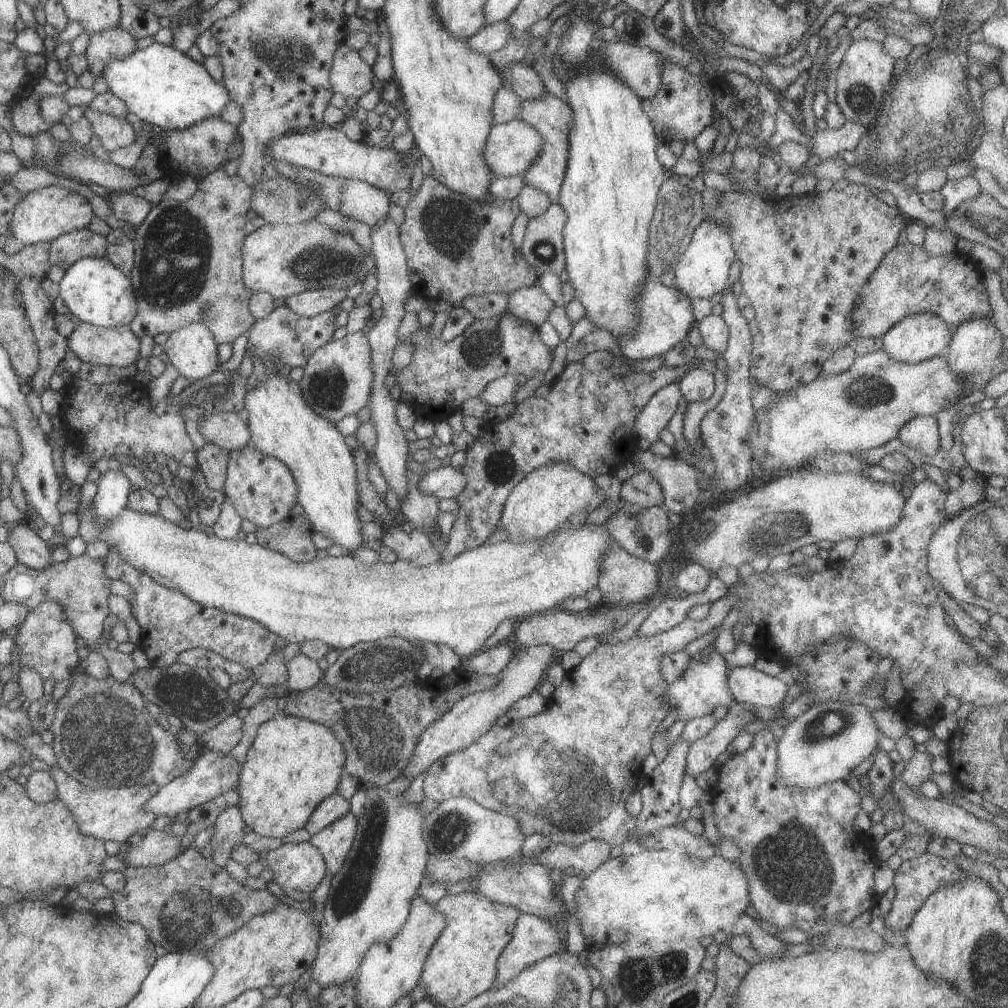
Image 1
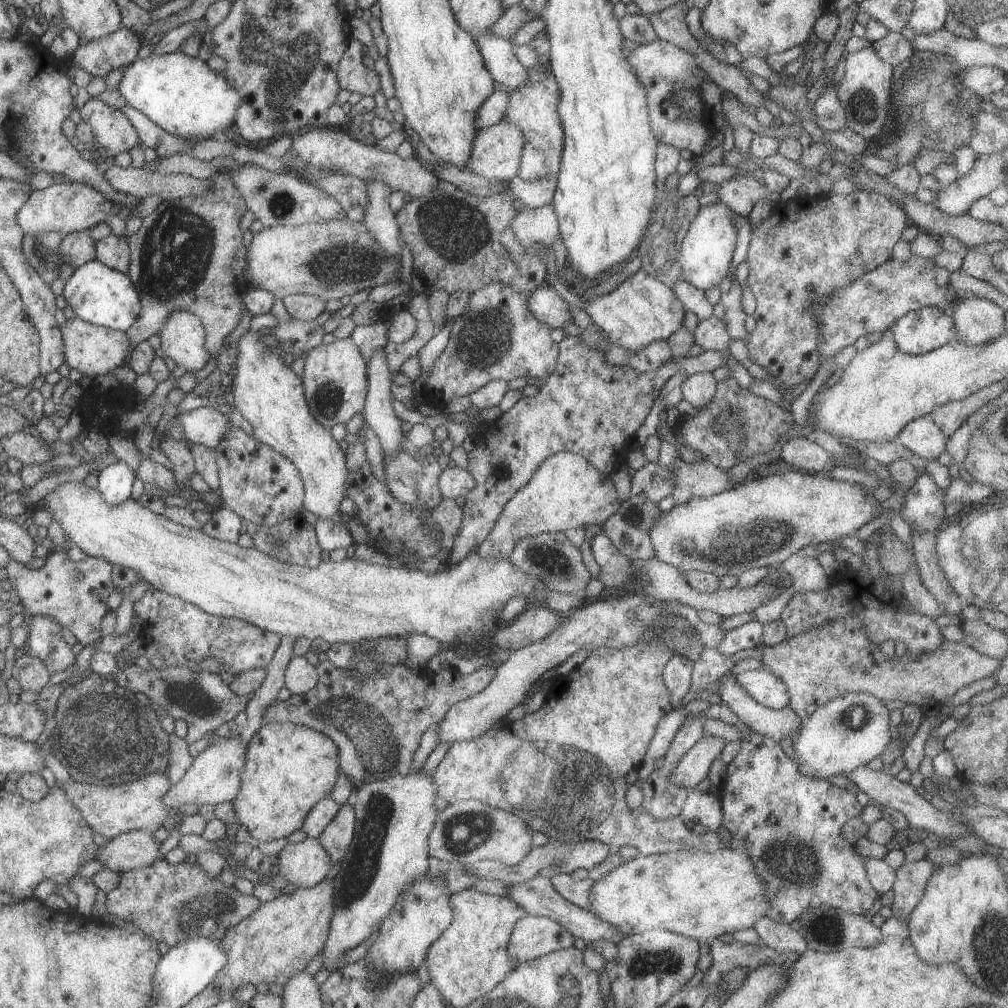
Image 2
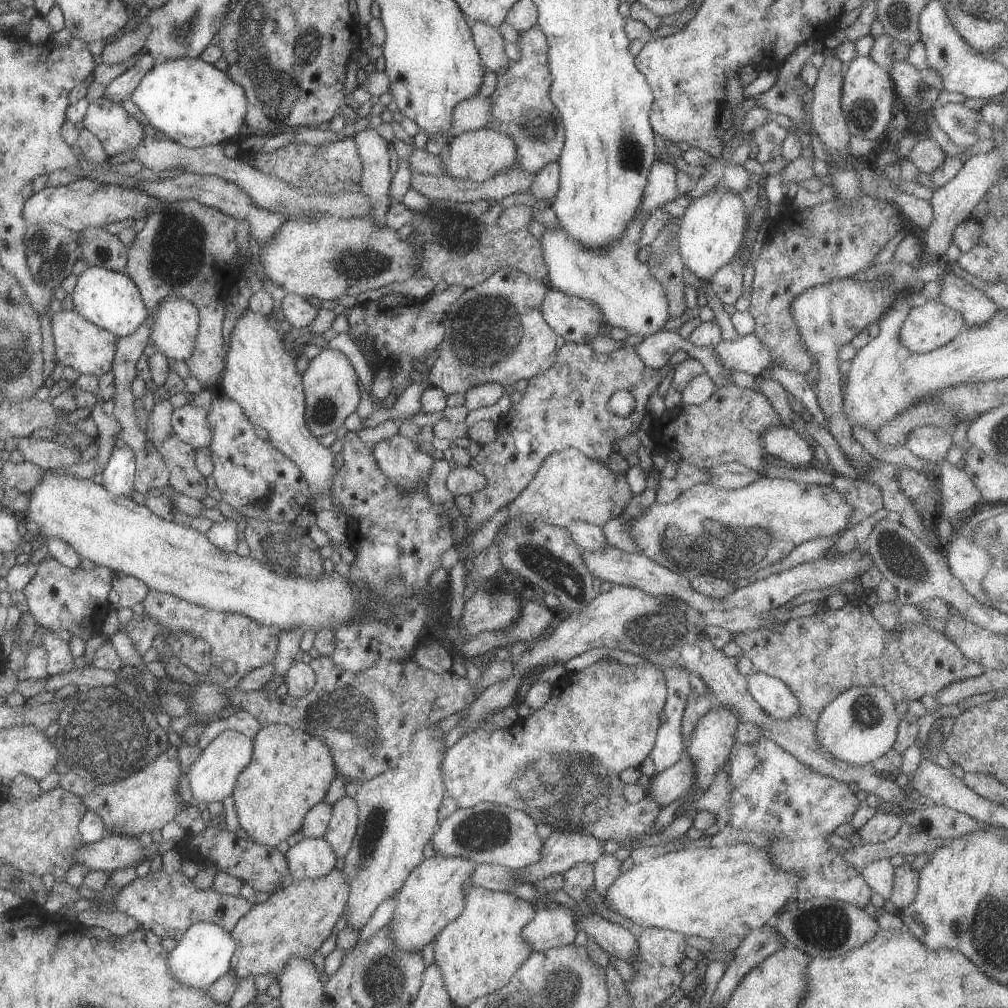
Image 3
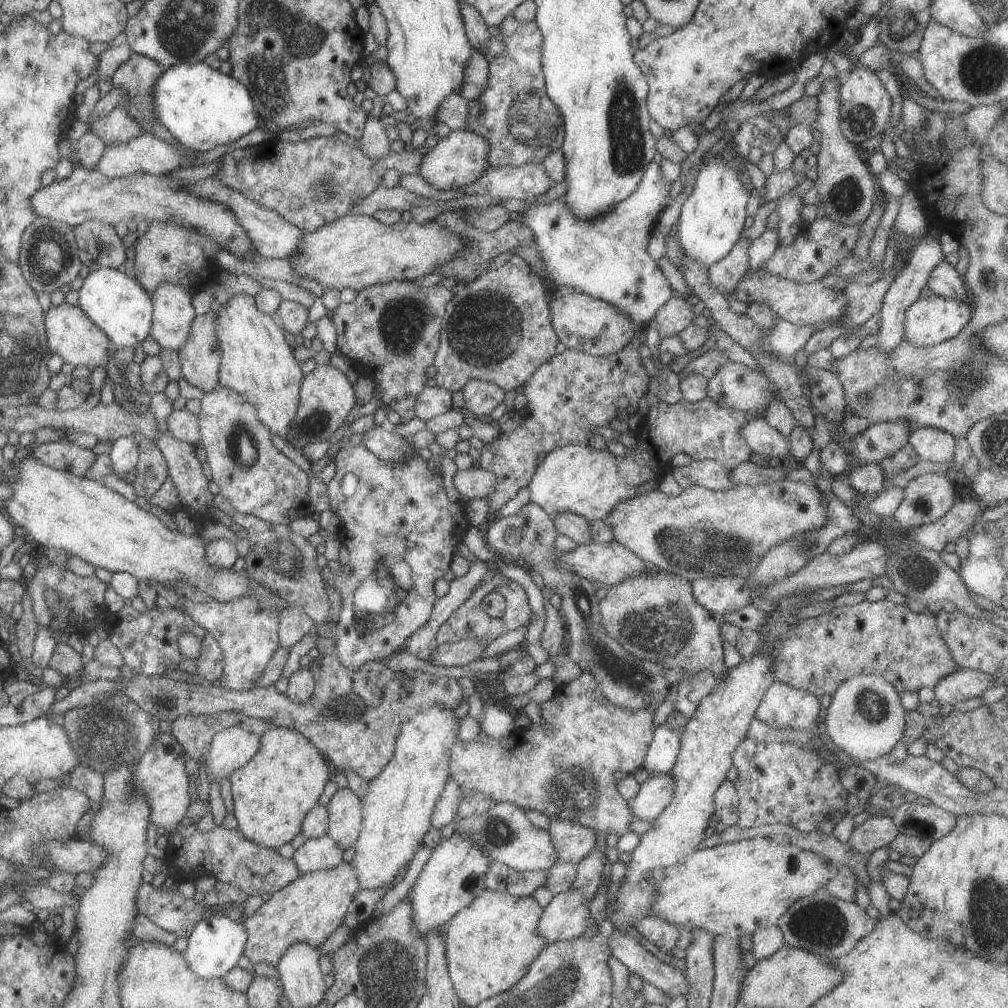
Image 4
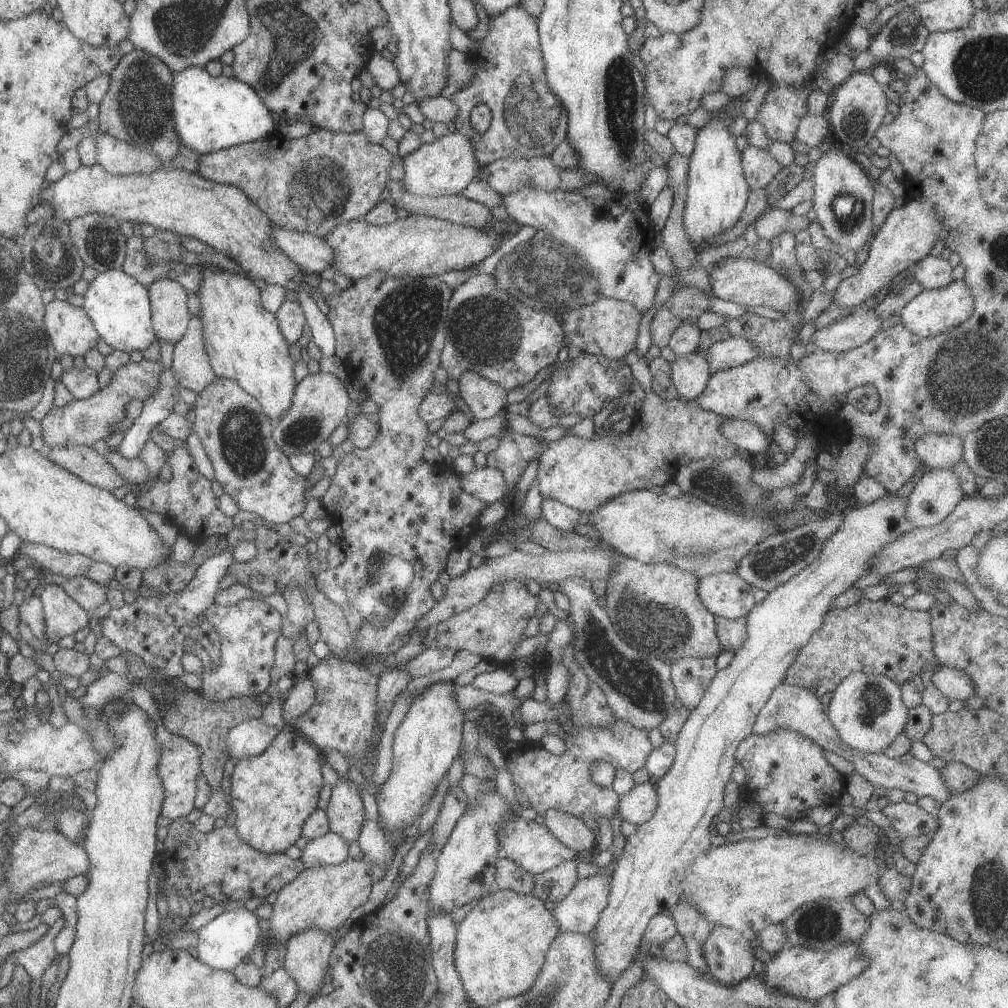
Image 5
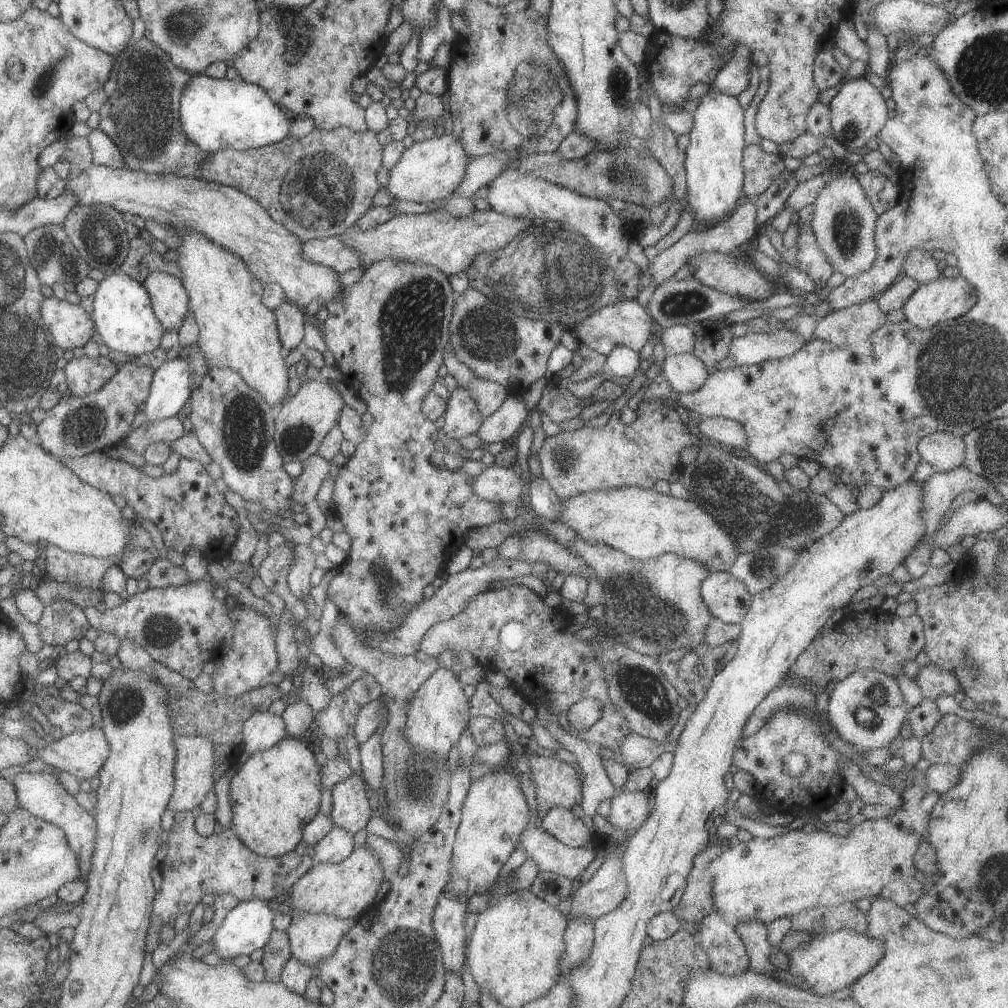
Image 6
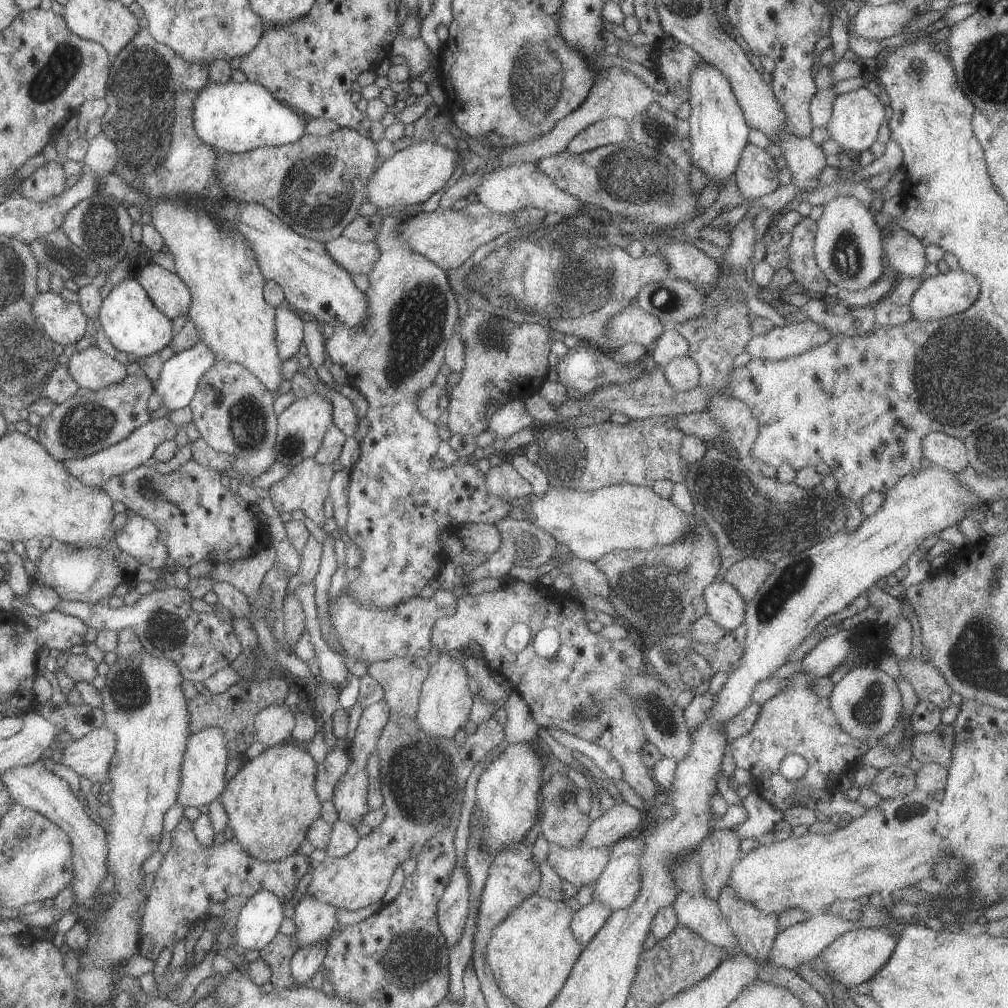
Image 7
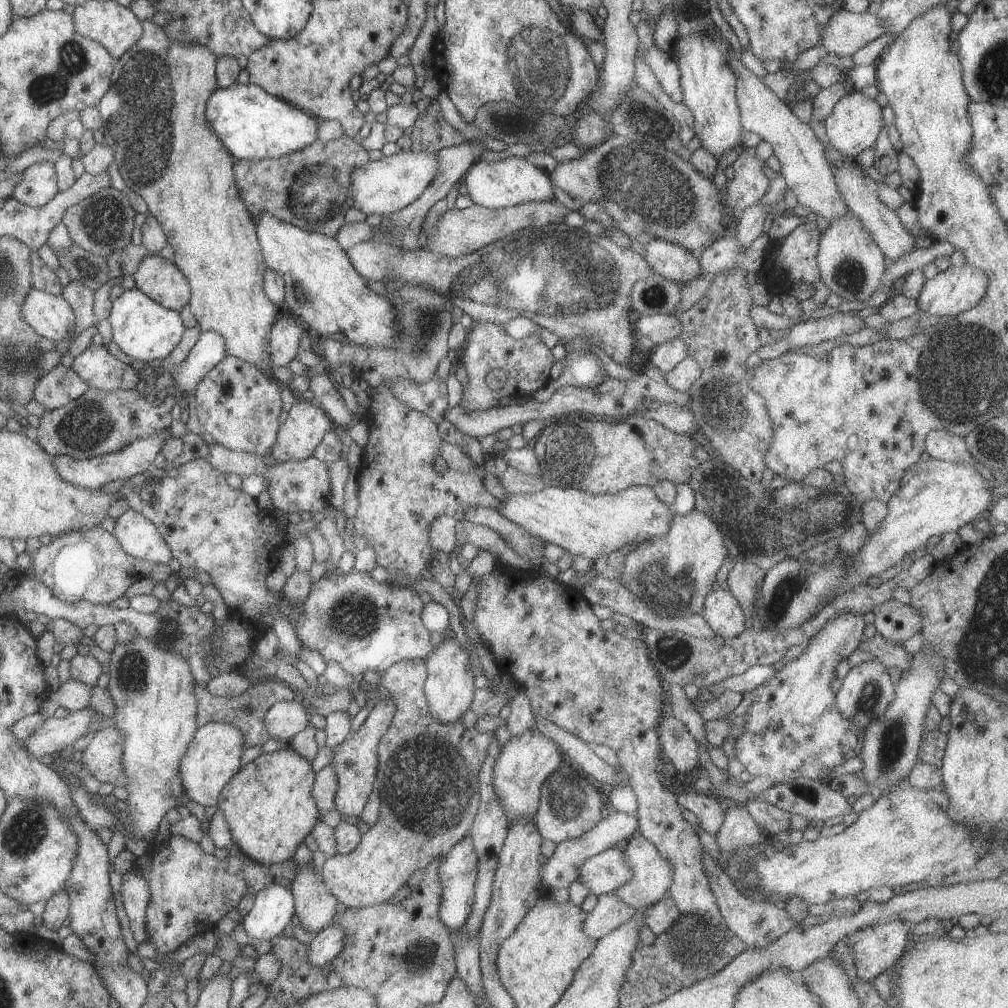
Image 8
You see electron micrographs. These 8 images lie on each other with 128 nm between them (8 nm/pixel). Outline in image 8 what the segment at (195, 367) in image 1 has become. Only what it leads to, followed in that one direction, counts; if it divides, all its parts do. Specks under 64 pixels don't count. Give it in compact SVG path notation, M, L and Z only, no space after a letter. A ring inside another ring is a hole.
M149 253L133 276L136 287L164 308L181 311L190 302L188 279L173 261L158 254Z

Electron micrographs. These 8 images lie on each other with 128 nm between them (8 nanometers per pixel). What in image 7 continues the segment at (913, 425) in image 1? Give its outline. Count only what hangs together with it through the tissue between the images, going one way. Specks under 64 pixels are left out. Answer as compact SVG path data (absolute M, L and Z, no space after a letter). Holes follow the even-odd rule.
M931 432L922 439L923 456L931 464L950 472L962 472L968 465L968 451L964 439Z

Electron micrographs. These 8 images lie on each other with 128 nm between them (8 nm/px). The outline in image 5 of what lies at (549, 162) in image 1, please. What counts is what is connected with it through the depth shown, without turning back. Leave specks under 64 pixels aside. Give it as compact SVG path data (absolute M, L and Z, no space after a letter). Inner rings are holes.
M518 5L498 16L489 16L488 26L487 36L478 40L476 50L470 54L474 80L450 96L450 100L458 106L454 126L470 140L474 156L482 166L504 158L550 156L556 146L567 138L569 118L564 105L548 86L539 19L528 14L524 6ZM478 102L486 104L492 113L490 127L483 134L470 124L470 110Z

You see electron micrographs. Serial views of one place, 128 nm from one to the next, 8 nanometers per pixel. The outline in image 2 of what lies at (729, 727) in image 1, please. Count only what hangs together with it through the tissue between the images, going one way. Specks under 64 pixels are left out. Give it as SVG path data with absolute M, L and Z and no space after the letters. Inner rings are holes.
M705 735L675 766L671 781L686 788L695 788L709 776L714 760L721 756L726 744L724 738Z

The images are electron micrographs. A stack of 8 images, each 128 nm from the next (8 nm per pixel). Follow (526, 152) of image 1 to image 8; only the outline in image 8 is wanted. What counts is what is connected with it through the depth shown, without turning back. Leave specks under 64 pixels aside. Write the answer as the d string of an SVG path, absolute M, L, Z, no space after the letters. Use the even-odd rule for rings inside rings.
M406 149L379 161L370 161L364 166L354 167L351 179L354 189L354 208L364 212L366 216L394 214L402 208L410 206L430 186L434 176L438 174L438 160L435 154L428 152L412 152Z

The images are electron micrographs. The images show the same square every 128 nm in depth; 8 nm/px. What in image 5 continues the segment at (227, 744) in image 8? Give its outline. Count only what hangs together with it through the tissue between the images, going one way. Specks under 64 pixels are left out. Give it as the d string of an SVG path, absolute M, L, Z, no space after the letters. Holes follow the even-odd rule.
M132 684L131 700L142 710L146 711L149 718L156 726L156 740L158 746L162 748L160 752L160 762L158 762L158 776L164 786L164 804L162 807L162 816L168 820L186 817L195 809L196 793L198 792L197 779L202 775L202 750L190 740L177 734L172 734L163 724L161 713L155 704L150 692L140 684Z

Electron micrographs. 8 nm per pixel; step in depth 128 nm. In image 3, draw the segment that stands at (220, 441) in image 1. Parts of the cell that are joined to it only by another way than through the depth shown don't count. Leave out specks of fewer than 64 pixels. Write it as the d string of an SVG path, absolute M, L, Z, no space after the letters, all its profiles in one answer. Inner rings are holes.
M190 404L175 408L171 424L174 433L194 448L210 447L211 431L207 420L208 409Z

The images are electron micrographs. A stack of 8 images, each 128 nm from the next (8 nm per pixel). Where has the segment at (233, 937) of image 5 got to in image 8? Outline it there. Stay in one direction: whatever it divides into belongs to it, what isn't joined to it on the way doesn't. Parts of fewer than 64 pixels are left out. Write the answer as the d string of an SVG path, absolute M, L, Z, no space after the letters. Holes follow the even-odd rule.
M272 883L255 894L252 910L242 923L252 940L271 940L291 924L296 904L291 890L280 883Z

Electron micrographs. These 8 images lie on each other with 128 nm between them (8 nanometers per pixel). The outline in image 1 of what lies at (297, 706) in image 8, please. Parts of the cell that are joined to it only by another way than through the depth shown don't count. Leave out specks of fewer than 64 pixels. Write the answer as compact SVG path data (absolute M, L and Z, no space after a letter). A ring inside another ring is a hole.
M218 751L202 753L194 758L194 766L186 774L171 780L160 787L160 790L146 802L146 810L154 812L156 816L164 815L173 819L184 810L192 810L195 806L214 800L216 796L237 790L241 775L241 765L232 754L224 754Z

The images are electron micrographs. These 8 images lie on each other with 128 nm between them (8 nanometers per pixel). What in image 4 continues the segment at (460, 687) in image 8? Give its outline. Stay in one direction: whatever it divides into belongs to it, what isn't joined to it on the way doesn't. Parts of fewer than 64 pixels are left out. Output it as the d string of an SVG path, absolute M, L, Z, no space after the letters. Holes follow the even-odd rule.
M422 706L415 715L401 727L396 740L394 754L382 772L368 783L368 794L362 800L362 830L355 844L355 854L352 858L352 868L356 870L360 888L378 890L382 886L390 886L396 876L408 868L414 855L423 847L424 834L432 827L432 814L440 794L446 786L450 774L450 757L452 747L459 740L459 719L454 710L436 706Z

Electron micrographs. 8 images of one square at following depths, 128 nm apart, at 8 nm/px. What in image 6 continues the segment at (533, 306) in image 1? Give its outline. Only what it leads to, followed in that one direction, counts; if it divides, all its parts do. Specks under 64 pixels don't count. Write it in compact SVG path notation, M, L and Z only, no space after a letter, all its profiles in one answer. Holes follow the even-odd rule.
M636 298L624 299L616 304L609 304L594 312L592 316L584 318L574 326L573 334L579 343L584 343L591 350L596 350L604 356L608 356L616 346L627 346L636 352L640 352L648 341L654 328L652 316L646 312Z

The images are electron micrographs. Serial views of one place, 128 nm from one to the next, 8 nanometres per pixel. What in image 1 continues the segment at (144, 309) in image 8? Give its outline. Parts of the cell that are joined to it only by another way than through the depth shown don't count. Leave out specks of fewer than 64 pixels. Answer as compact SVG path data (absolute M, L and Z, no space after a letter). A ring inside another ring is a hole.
M84 257L65 270L59 283L59 296L69 308L69 313L82 322L99 327L129 326L137 321L138 301L130 277L116 268L107 257Z

